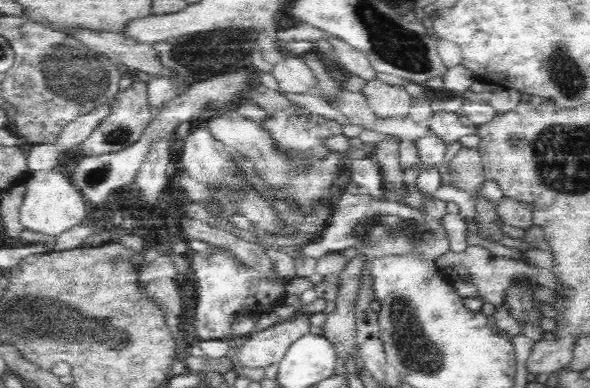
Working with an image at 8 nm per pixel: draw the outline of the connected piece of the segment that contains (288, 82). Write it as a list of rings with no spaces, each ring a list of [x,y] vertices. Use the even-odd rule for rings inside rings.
[[[283,54],[278,62],[270,66],[270,70],[278,82],[279,92],[283,94],[316,92],[317,79],[302,61],[301,56]]]

